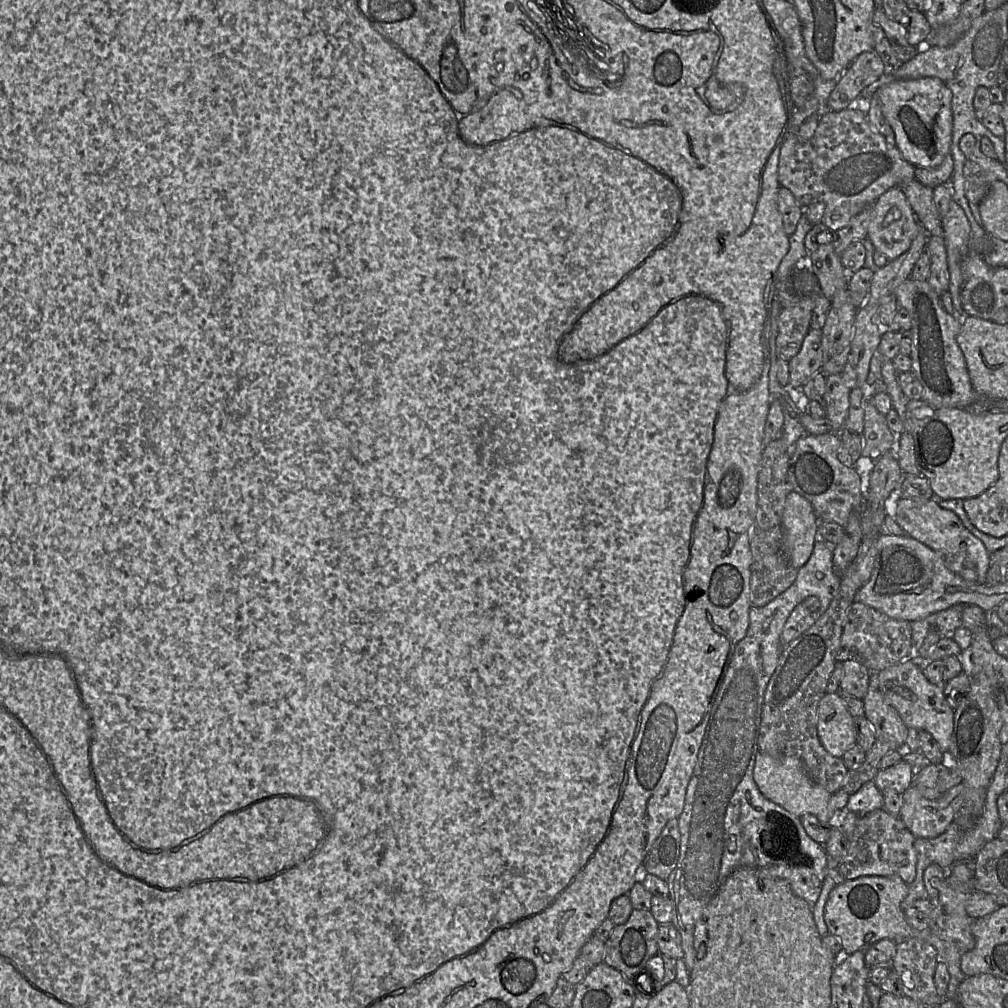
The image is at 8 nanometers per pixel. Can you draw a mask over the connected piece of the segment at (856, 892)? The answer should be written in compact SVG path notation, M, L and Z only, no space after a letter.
M867 875L837 884L828 897L824 913L829 933L841 941L843 949L848 954L866 950L884 938L893 941L903 941L912 937L923 938L936 948L938 960L947 964L951 977L959 981L964 980L967 976L961 970L963 952L953 942L940 938L930 929L916 930L907 922L901 903L906 898L908 889L909 885L898 875Z

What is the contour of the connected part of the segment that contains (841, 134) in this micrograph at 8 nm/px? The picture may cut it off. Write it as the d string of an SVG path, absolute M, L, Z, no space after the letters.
M854 107L826 111L808 141L801 142L797 134L788 134L780 150L778 179L781 186L792 192L802 208L814 202L823 202L826 209L822 223L837 232L866 206L874 205L888 189L915 180L915 169L895 145L888 144L885 137L871 127L867 114Z

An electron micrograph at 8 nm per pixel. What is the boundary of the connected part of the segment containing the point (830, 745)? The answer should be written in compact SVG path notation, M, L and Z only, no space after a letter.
M826 693L820 700L817 733L823 747L838 758L856 744L855 719L839 693Z

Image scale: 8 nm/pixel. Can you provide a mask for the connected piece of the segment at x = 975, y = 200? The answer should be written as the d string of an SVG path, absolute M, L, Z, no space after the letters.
M970 160L965 162L963 175L965 179L965 196L970 210L976 222L982 225L979 206L991 184L998 181L997 177Z

